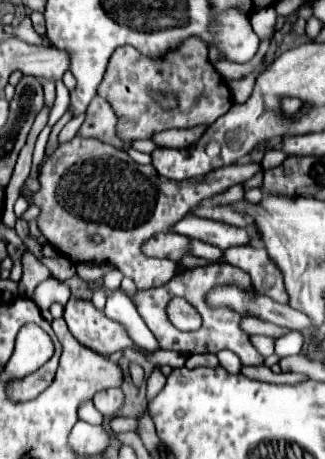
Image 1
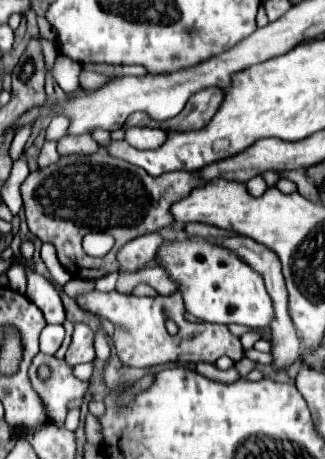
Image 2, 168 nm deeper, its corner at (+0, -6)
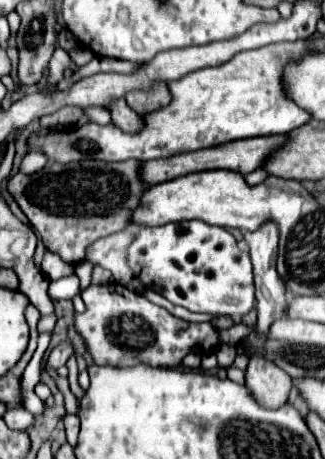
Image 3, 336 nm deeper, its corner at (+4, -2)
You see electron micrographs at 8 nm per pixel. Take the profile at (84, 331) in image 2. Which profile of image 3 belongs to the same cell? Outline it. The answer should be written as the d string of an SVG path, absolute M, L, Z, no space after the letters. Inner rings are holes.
M65 340L65 342L61 342L59 346L55 346L55 348L51 350L47 362L49 362L51 368L57 370L57 368L63 366L73 354L75 354L75 346L73 346L73 342L71 342L71 340Z

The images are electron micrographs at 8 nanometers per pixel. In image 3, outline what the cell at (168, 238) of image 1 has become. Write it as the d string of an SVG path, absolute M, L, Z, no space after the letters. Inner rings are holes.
M123 230L117 234L111 234L103 240L97 240L91 246L91 252L87 252L87 260L95 266L101 266L109 270L117 282L127 284L133 278L133 272L127 264L127 248L135 240L133 230Z

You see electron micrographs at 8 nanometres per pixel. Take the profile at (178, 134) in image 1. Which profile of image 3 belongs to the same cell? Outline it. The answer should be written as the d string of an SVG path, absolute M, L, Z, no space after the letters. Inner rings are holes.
M119 100L119 104L115 104L115 108L109 108L113 124L119 126L123 132L127 134L137 134L143 128L143 118L133 112L125 100Z

